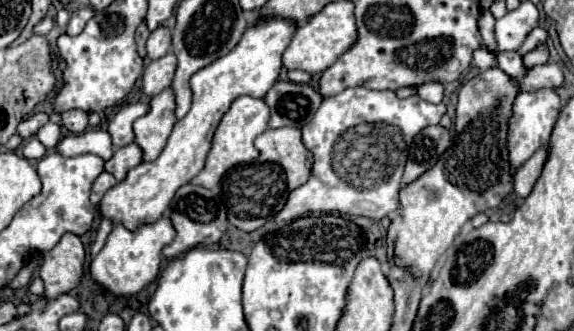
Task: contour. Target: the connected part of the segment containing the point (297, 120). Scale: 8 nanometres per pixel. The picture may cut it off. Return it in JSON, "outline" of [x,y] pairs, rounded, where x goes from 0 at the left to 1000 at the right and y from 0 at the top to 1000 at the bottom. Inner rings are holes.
{"outline":[[[483,245],[462,287],[462,305],[472,329],[469,384],[528,390],[545,360],[563,293],[542,257]]]}

